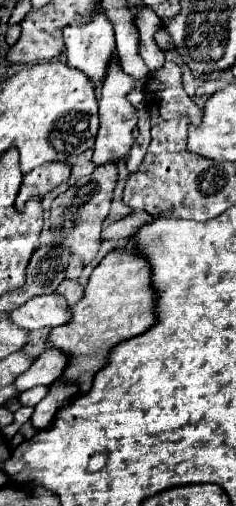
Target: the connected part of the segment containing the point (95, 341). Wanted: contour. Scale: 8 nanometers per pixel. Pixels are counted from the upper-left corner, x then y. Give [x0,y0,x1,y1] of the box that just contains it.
[47,243,155,393]

